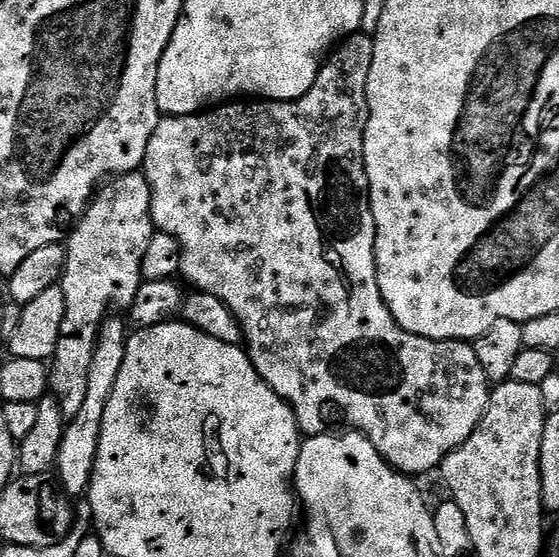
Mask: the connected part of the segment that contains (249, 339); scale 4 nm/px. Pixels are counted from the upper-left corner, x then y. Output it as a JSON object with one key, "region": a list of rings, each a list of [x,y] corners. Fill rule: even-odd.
{"region":[[[356,34],[346,37],[328,55],[323,69],[317,74],[317,82],[313,82],[313,86],[301,98],[296,100],[260,100],[252,99],[250,102],[228,102],[220,104],[210,110],[204,110],[194,116],[163,116],[159,121],[157,130],[153,130],[153,138],[149,138],[149,150],[145,150],[145,158],[143,159],[143,167],[141,169],[144,176],[149,182],[149,190],[151,191],[151,221],[154,222],[156,229],[165,235],[171,235],[177,241],[180,248],[180,264],[179,272],[192,285],[192,289],[208,292],[213,294],[213,298],[221,298],[221,302],[225,302],[225,306],[229,306],[229,310],[233,310],[233,314],[237,318],[237,322],[243,331],[243,344],[245,351],[250,356],[253,366],[257,370],[257,374],[269,385],[276,394],[287,403],[293,410],[295,420],[299,423],[300,433],[304,437],[321,436],[324,432],[334,429],[335,423],[338,422],[339,416],[344,420],[344,425],[350,426],[365,438],[369,438],[369,442],[373,442],[375,449],[383,455],[383,459],[395,469],[396,472],[402,472],[412,478],[419,478],[422,472],[431,472],[440,467],[443,459],[453,450],[461,447],[469,438],[469,434],[473,434],[473,430],[477,430],[477,426],[481,422],[481,418],[487,409],[487,403],[491,397],[492,385],[489,383],[485,370],[481,370],[481,362],[477,362],[477,354],[474,347],[470,343],[461,340],[434,340],[433,338],[421,338],[417,334],[409,334],[409,330],[402,328],[393,318],[393,314],[389,310],[389,306],[385,306],[385,302],[381,298],[381,290],[377,286],[377,266],[375,265],[375,223],[373,222],[373,210],[371,209],[371,191],[369,190],[369,178],[365,174],[365,130],[367,129],[367,87],[369,86],[369,66],[373,66],[373,46],[374,39],[367,34]]]}

